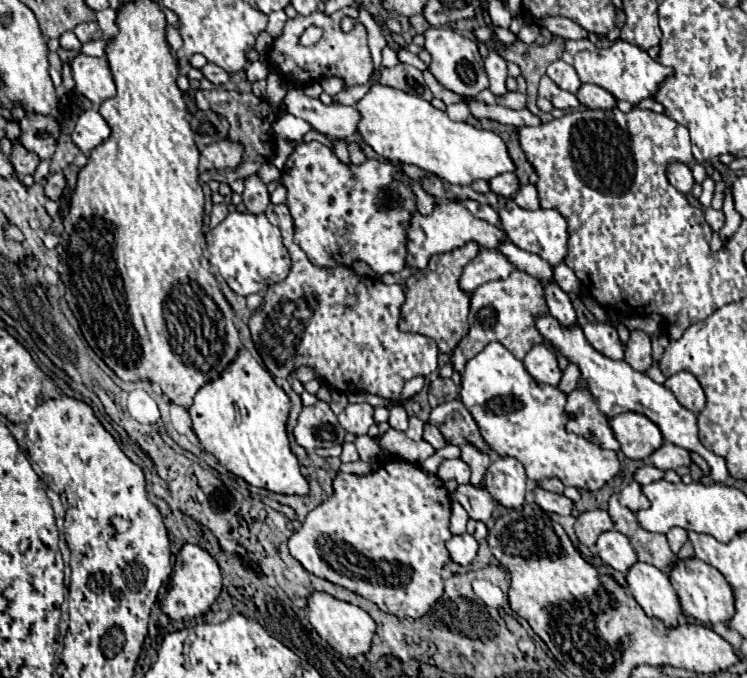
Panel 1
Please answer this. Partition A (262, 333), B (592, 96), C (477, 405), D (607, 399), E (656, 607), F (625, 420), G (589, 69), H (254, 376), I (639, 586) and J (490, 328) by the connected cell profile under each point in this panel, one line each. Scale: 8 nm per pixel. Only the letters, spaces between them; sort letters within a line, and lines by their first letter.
A
B
C
D
E I
F
G
H
J

